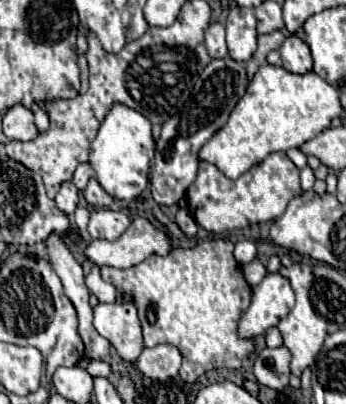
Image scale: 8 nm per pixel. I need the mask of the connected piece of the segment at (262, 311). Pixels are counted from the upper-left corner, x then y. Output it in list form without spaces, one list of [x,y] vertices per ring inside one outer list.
[[[280,272],[266,274],[260,284],[252,288],[252,304],[240,318],[240,336],[256,338],[268,328],[276,326],[282,316],[294,306],[294,292],[288,278]]]

